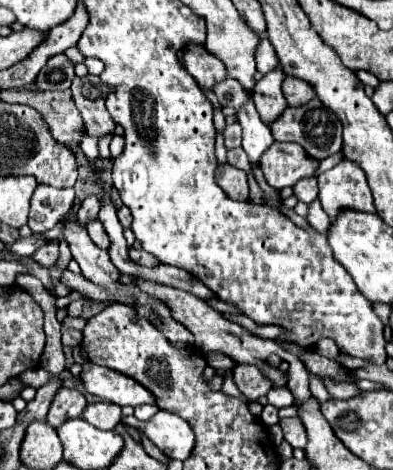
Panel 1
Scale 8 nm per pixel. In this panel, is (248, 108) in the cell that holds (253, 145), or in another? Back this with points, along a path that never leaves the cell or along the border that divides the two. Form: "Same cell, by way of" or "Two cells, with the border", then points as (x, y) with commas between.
Same cell, by way of (252, 117)

